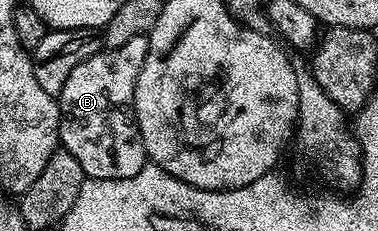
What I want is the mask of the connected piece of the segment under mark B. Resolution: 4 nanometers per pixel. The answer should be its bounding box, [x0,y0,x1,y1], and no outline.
[59,36,149,180]

